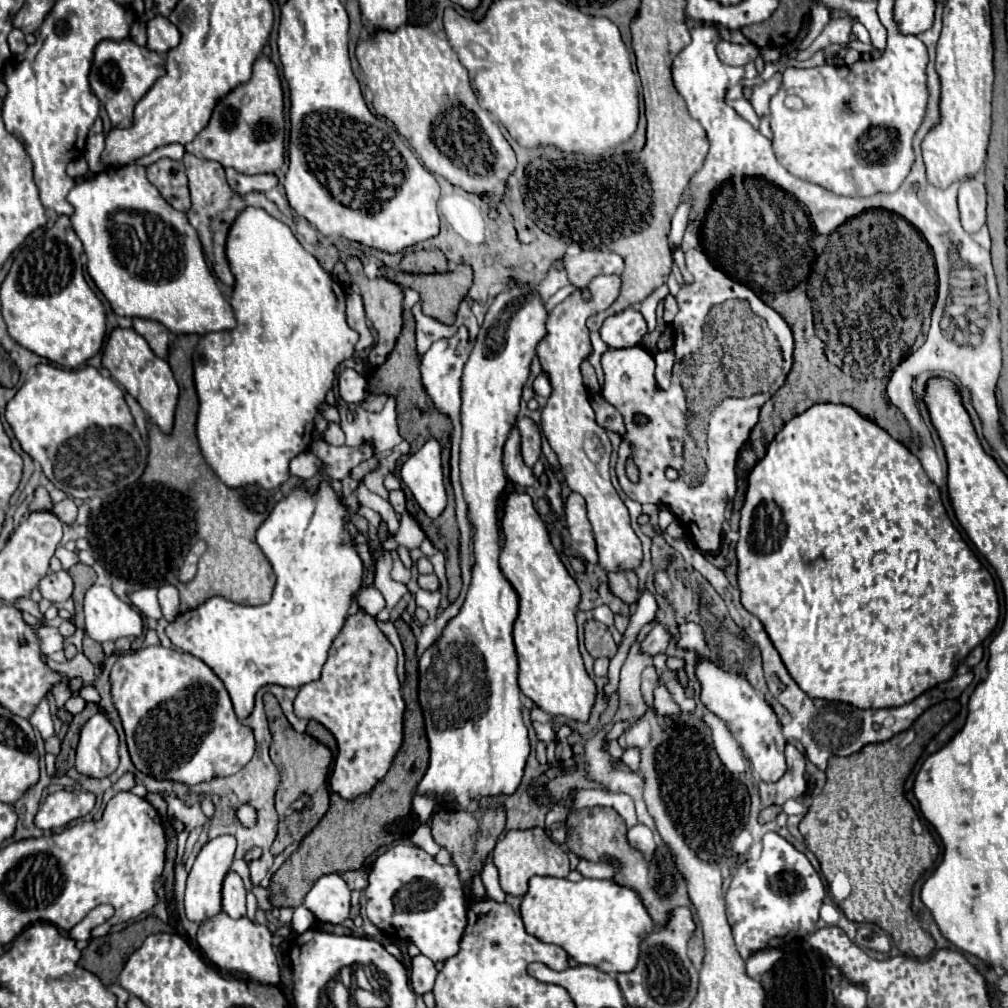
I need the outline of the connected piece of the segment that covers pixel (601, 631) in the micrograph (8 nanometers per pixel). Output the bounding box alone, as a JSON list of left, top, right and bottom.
[584,620,618,656]

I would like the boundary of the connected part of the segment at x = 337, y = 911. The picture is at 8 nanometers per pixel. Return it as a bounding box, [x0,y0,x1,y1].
[304,874,350,924]

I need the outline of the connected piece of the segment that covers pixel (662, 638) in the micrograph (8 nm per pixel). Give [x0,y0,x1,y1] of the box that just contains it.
[640,624,670,656]

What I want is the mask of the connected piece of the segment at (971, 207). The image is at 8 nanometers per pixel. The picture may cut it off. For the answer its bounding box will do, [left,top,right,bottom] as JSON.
[958,178,986,234]

